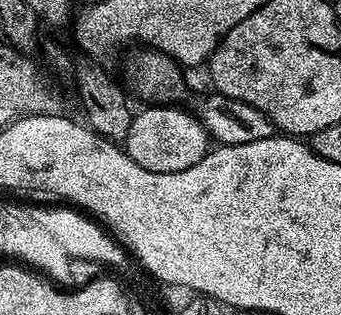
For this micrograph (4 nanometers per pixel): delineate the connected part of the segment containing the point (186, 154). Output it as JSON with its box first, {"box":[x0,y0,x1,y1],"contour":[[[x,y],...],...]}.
{"box":[122,106,210,172],"contour":[[[144,106],[141,112],[137,111],[130,122],[130,130],[122,142],[122,147],[128,156],[134,161],[144,156],[144,148],[160,148],[160,152],[152,152],[152,160],[160,160],[160,164],[148,164],[151,172],[181,172],[190,170],[194,162],[202,162],[202,158],[210,150],[210,137],[208,131],[200,124],[199,115],[188,112],[175,112],[172,106]]]}

